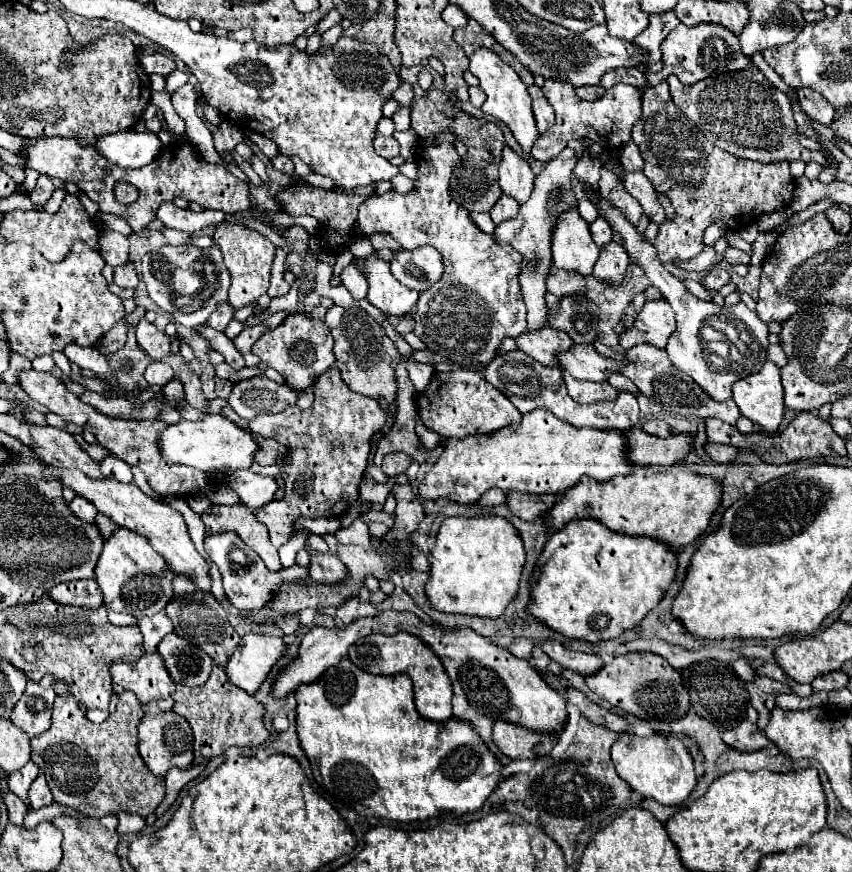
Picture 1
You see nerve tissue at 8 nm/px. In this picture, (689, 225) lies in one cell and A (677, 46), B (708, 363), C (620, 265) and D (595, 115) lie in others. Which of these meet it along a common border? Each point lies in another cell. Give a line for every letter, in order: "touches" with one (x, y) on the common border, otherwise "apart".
A: touches (652, 86)
B: touches (656, 252)
C: apart
D: touches (638, 118)

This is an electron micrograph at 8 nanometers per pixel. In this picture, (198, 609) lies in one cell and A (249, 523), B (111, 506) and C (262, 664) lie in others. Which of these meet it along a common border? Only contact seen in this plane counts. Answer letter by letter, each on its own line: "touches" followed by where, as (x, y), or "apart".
A: apart
B: touches (203, 592)
C: touches (232, 650)

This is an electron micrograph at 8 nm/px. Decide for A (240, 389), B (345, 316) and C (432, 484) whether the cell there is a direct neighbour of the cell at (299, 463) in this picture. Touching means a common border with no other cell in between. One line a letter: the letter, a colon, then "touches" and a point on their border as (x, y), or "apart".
A: touches (273, 413)
B: touches (349, 387)
C: apart

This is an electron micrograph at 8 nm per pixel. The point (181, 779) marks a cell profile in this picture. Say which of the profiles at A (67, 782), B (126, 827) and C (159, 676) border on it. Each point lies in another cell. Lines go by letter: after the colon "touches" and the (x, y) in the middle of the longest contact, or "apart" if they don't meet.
A: touches (165, 788)
B: apart
C: apart

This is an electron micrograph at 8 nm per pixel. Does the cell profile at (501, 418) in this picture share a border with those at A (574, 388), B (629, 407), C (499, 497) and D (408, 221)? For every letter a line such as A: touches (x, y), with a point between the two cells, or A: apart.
A: apart
B: touches (501, 392)
C: apart
D: touches (465, 366)

